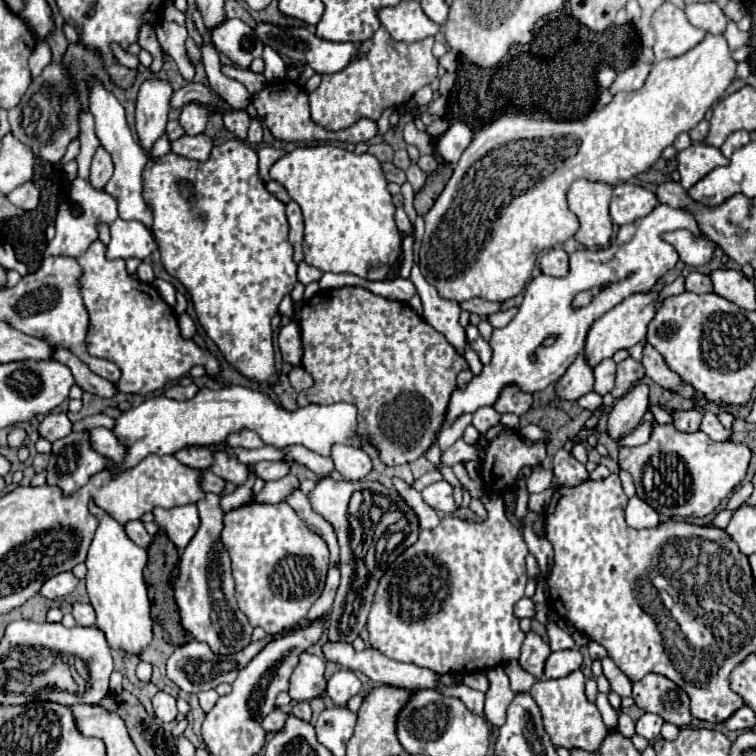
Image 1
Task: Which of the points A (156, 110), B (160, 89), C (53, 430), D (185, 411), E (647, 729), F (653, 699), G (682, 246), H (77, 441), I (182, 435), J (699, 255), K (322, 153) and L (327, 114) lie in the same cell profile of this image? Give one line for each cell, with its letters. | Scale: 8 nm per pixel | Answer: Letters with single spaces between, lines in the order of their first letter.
A B
C
D I
E
F
G J
H
K
L

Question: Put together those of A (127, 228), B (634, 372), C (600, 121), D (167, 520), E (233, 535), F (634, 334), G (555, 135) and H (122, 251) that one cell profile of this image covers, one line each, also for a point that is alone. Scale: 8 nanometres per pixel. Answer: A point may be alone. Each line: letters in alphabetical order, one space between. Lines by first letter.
A H
B
C G
D
E
F

